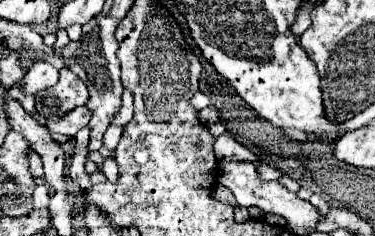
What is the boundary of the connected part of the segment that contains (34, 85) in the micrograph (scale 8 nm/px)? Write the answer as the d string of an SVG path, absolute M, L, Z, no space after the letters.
M38 60L32 64L28 74L22 78L22 92L36 96L36 94L44 92L46 88L52 88L52 84L56 84L56 80L58 80L58 70L52 64Z

